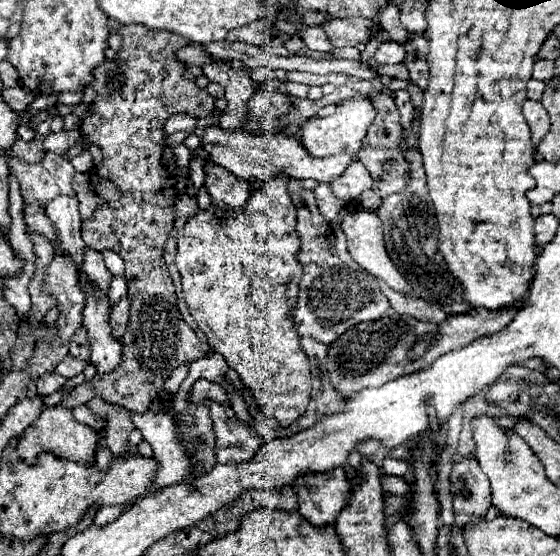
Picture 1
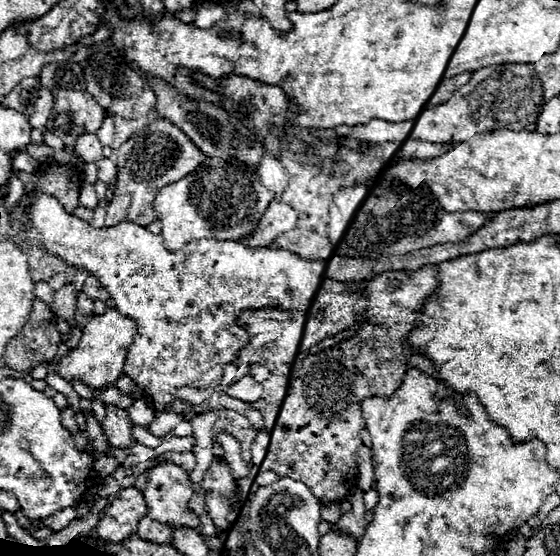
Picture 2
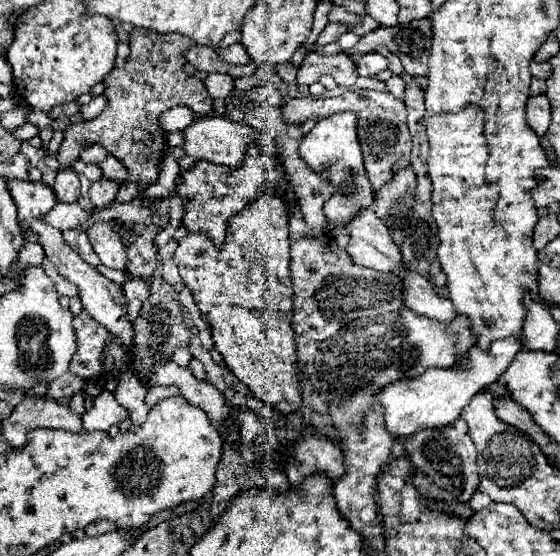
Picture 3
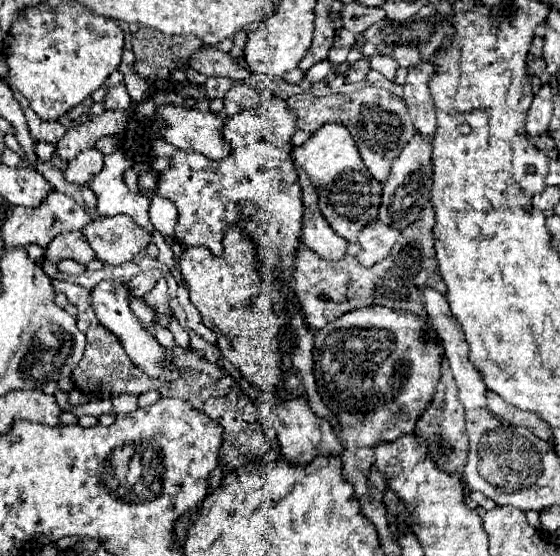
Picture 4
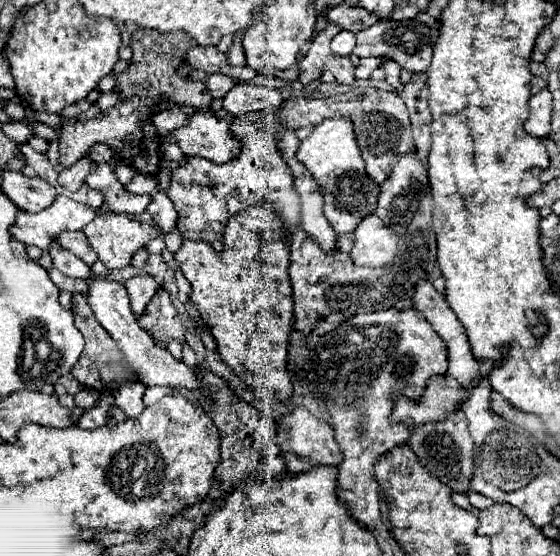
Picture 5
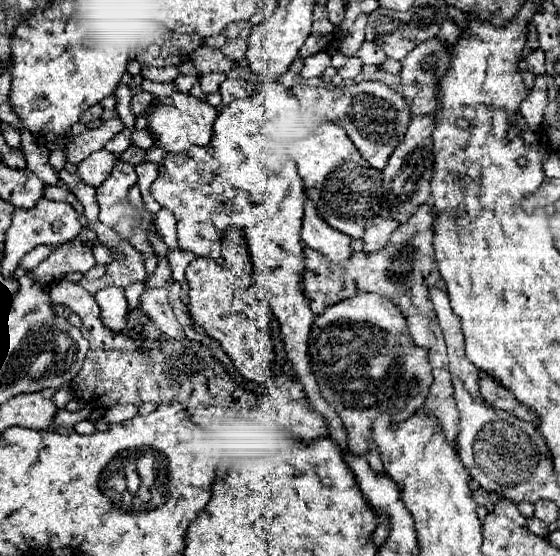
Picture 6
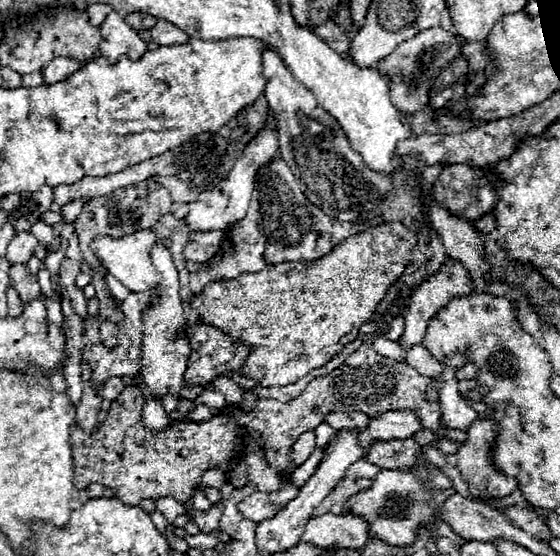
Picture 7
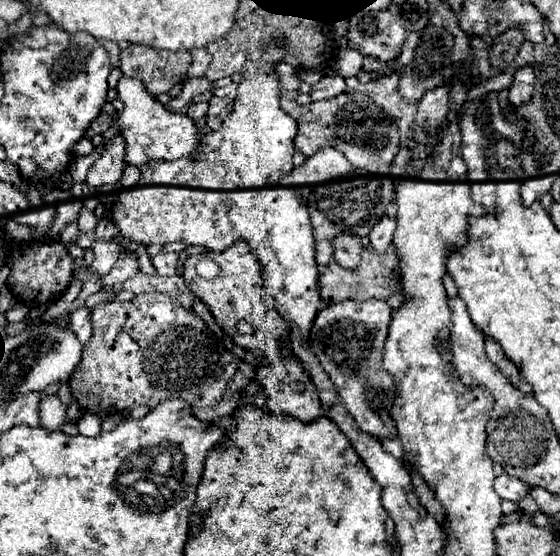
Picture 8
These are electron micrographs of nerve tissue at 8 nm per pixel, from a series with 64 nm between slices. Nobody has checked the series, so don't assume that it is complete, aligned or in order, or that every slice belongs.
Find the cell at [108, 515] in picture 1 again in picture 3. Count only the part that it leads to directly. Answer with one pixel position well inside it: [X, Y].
[101, 527]

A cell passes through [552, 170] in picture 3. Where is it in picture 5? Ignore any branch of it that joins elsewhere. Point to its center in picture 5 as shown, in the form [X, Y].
[559, 187]

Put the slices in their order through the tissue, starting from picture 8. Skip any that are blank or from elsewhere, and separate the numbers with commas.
8, 2, 6, 4, 5, 3, 7, 1

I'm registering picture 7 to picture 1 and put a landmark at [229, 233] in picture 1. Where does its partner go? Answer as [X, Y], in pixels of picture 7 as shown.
[249, 339]

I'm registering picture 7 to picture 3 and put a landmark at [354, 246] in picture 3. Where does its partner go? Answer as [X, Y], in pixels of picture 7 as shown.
[230, 214]

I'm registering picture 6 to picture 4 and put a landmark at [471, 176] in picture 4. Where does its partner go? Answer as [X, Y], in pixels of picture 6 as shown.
[468, 169]

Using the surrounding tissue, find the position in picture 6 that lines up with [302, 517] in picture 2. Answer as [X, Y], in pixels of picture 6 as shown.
[49, 366]

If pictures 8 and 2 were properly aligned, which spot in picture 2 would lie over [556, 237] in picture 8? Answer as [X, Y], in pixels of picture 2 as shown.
[338, 12]

